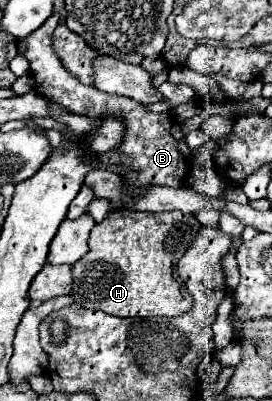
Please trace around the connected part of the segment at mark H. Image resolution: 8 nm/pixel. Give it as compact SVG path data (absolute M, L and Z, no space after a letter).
M115 210L103 222L95 224L89 236L89 252L77 260L73 270L73 288L71 298L75 304L91 310L103 310L111 316L179 316L191 308L191 294L183 286L181 278L175 274L175 266L179 258L187 252L201 230L197 216L175 212L131 212L131 210Z

